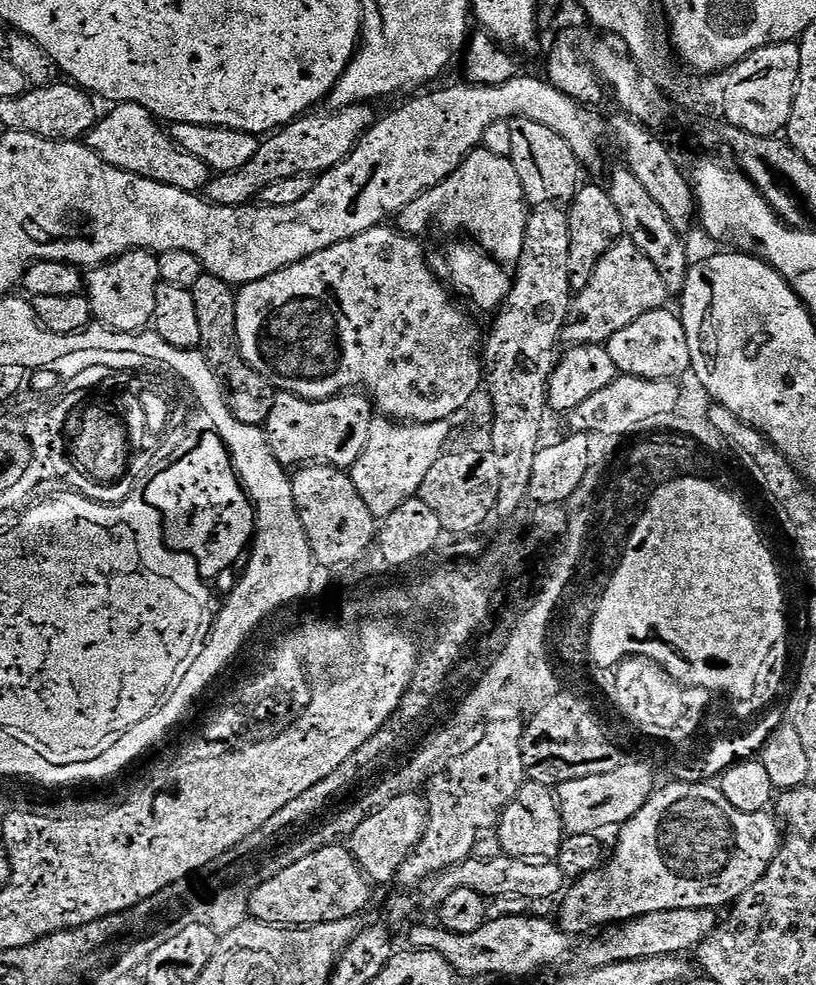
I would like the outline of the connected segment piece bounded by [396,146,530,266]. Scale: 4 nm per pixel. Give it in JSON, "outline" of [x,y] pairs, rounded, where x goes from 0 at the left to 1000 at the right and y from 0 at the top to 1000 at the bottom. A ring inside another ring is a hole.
{"outline":[[[592,148],[578,151],[566,165],[543,183],[542,186],[525,191],[518,197],[505,202],[498,210],[487,216],[487,232],[496,239],[512,240],[527,230],[534,222],[538,229],[547,236],[566,236],[583,243],[582,247],[608,267],[625,270],[638,260],[643,244],[643,231],[647,228],[650,211],[646,199],[635,177],[631,163],[624,159],[603,156]]]}

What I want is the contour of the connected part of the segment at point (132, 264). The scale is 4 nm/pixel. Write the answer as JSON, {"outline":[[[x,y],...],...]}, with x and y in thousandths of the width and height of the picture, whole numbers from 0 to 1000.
{"outline":[[[162,253],[140,265],[114,271],[105,280],[105,298],[114,320],[142,336],[165,338],[178,334],[190,317],[190,297],[197,283],[194,263],[183,253]]]}

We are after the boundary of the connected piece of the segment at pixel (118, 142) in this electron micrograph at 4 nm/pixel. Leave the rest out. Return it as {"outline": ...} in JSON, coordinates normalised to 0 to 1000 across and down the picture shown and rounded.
{"outline":[[[148,105],[146,108],[138,109],[137,112],[137,115],[119,125],[105,140],[108,148],[121,154],[132,166],[148,171],[153,175],[168,176],[172,179],[184,180],[185,183],[212,188],[225,195],[241,196],[254,188],[260,179],[260,173],[254,165],[221,149],[210,137],[207,139],[199,132],[197,128],[200,129],[200,127],[190,120],[189,116],[176,110],[175,107]]]}

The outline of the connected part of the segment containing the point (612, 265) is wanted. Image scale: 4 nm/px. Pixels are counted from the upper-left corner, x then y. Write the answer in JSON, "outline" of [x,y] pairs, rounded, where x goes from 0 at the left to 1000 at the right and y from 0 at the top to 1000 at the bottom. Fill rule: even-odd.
{"outline":[[[761,242],[735,263],[733,270],[728,270],[723,286],[705,297],[703,324],[692,332],[690,344],[697,350],[744,350],[745,344],[762,335],[762,331],[770,331],[777,323],[787,323],[787,319],[815,312],[820,305],[816,289],[801,267],[773,244]]]}

